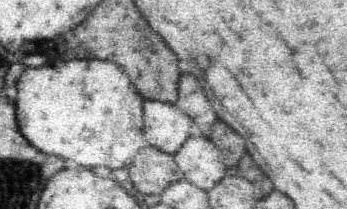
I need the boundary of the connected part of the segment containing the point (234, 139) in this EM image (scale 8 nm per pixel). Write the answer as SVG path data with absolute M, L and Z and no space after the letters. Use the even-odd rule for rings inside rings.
M222 120L214 125L210 139L221 150L228 167L238 166L242 156L247 153L245 140Z

